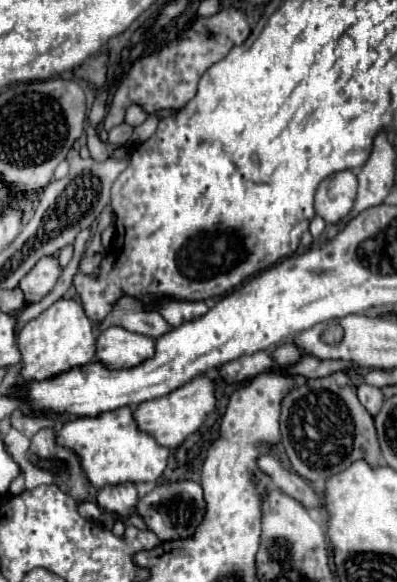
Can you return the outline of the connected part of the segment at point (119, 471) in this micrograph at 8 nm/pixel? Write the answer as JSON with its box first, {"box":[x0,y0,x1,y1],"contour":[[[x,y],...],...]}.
{"box":[57,407,171,489],"contour":[[[131,407],[115,409],[95,419],[79,417],[75,421],[67,421],[57,433],[57,441],[65,447],[71,447],[81,457],[83,471],[97,489],[107,483],[115,485],[127,481],[155,481],[165,471],[171,457],[167,447],[161,447],[155,437],[137,427]]]}

